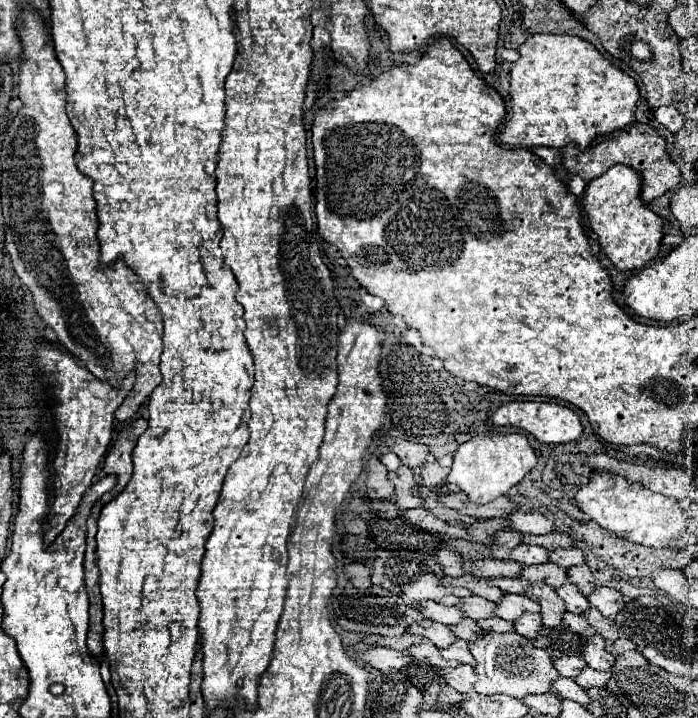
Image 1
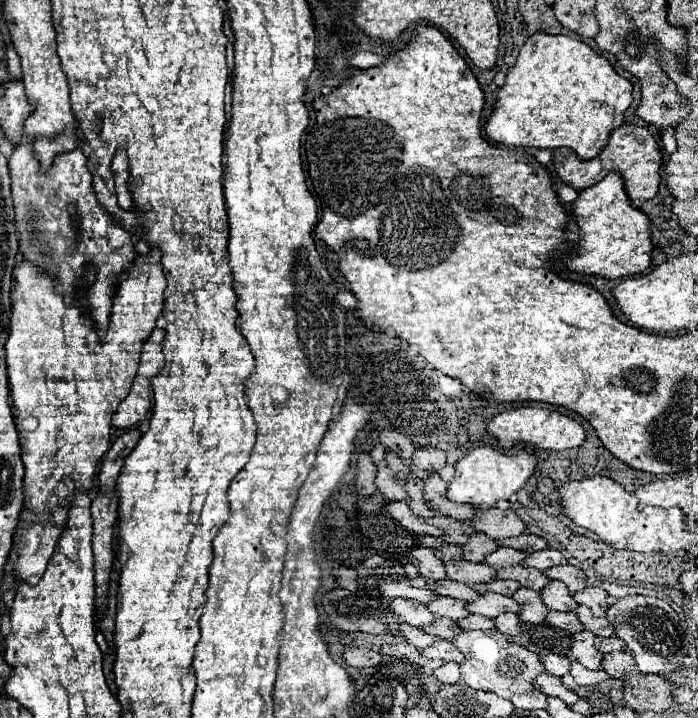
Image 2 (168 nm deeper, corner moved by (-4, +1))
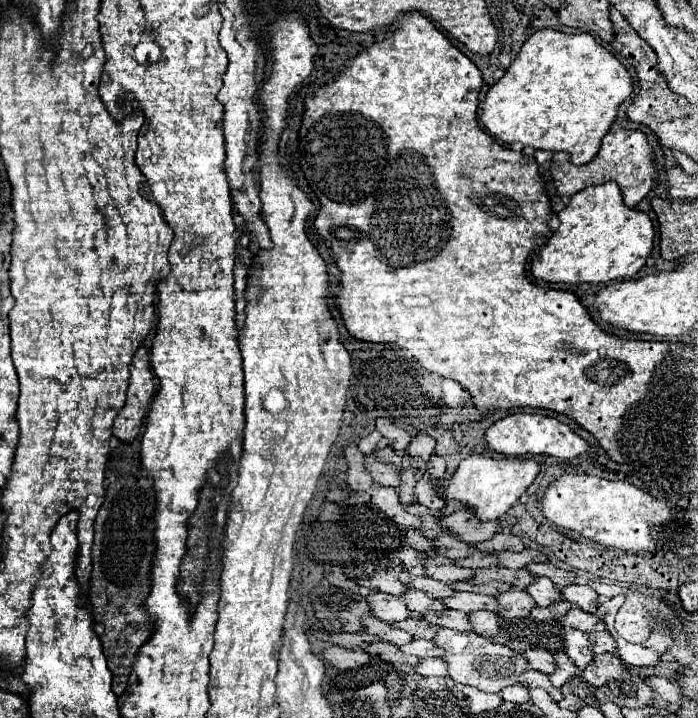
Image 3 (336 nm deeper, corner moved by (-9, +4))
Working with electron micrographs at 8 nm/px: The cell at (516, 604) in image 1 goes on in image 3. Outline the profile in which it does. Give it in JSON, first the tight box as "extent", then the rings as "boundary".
{"extent":[443,593,495,613],"boundary":[[[455,593],[447,599],[443,599],[443,603],[449,609],[459,609],[463,613],[471,613],[471,611],[479,611],[479,609],[495,611],[495,599],[487,597],[487,595],[477,595],[477,593]]]}

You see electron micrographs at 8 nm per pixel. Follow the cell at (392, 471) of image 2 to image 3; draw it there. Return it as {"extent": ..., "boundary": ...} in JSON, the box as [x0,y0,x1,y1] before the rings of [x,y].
{"extent":[365,449,403,487],"boundary":[[[375,449],[371,455],[365,455],[365,467],[371,471],[371,477],[379,485],[389,485],[397,487],[399,485],[399,475],[403,471],[401,457],[391,449]]]}

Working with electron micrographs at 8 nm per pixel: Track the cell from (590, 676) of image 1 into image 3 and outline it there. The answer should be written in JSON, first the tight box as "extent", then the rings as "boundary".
{"extent":[549,653,577,687],"boundary":[[[553,653],[555,657],[555,671],[549,675],[553,687],[561,687],[567,679],[571,679],[573,675],[577,675],[577,667],[571,663],[571,659],[565,653]]]}

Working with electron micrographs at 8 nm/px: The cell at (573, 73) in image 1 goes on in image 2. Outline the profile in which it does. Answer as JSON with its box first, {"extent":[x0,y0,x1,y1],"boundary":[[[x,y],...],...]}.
{"extent":[486,32,632,160],"boundary":[[[546,32],[532,34],[520,48],[516,64],[510,68],[504,86],[498,92],[498,102],[486,122],[490,140],[504,146],[534,146],[534,148],[572,148],[578,158],[590,160],[602,152],[614,128],[624,124],[624,112],[632,104],[632,82],[622,78],[604,56],[594,52],[582,40],[570,36],[550,36]]]}

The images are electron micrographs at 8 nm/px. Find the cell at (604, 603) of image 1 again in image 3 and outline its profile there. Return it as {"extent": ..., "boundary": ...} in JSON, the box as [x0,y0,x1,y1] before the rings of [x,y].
{"extent":[561,585,597,613],"boundary":[[[569,585],[561,589],[561,599],[575,603],[579,609],[587,613],[595,613],[597,607],[597,593],[589,585]]]}

